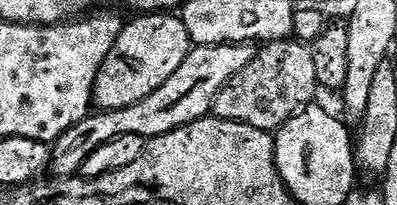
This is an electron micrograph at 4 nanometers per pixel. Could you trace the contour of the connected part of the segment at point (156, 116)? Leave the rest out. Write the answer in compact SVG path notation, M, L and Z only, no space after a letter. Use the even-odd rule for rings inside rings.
M253 43L243 45L199 45L183 59L179 71L159 87L147 99L122 109L107 109L94 112L75 123L59 140L51 145L51 173L56 177L76 177L80 174L87 155L95 152L95 147L119 139L119 135L139 135L146 139L167 135L184 125L195 123L210 116L213 104L232 77L239 75L247 63L257 54L258 46ZM53 169L53 172L52 172Z

